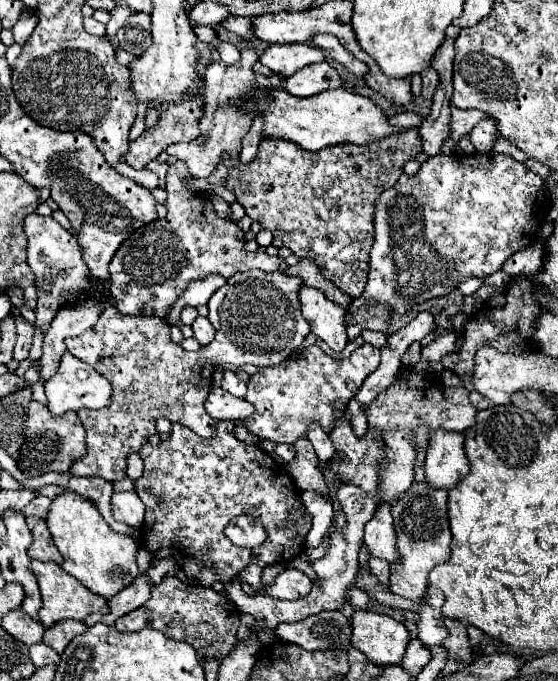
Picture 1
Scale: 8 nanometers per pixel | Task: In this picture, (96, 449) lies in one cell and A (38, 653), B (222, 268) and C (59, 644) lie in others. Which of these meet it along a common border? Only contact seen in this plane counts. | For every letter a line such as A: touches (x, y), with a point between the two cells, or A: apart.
A: apart
B: touches (257, 268)
C: apart

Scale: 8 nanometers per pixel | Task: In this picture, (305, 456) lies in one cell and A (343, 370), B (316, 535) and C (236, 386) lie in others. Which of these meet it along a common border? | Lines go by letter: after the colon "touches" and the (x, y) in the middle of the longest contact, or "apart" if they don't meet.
A: touches (299, 438)
B: touches (314, 490)
C: apart

